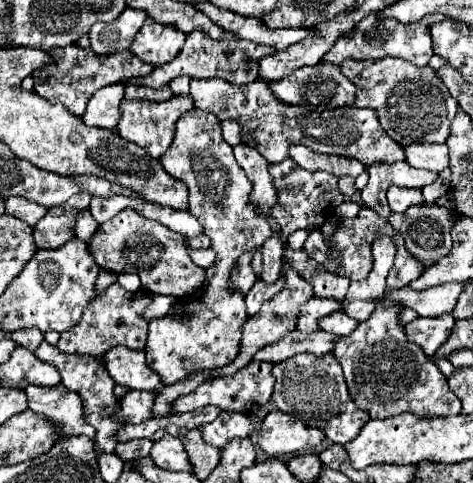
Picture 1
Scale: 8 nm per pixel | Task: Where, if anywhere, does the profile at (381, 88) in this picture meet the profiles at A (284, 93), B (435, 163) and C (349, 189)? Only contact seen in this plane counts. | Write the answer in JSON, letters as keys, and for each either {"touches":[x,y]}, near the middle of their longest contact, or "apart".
{"A":{"touches":[351,81]},"B":{"touches":[423,143]},"C":"apart"}

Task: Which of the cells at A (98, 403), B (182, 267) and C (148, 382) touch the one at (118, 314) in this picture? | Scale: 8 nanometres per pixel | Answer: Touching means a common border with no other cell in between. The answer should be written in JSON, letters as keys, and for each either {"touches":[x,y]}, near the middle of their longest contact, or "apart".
{"A":{"touches":[75,353]},"B":{"touches":[149,290]},"C":{"touches":[122,346]}}

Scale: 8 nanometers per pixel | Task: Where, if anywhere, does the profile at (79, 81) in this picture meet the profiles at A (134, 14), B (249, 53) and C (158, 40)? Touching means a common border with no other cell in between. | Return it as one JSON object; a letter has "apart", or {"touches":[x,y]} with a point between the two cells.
{"A":{"touches":[107,54]},"B":{"touches":[138,76]},"C":{"touches":[139,58]}}

